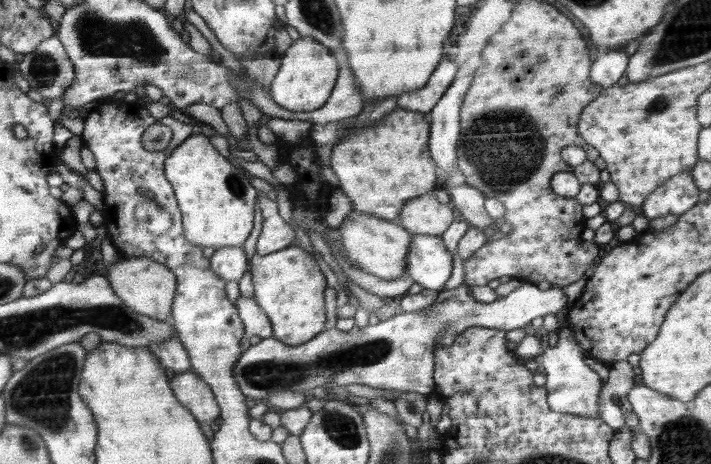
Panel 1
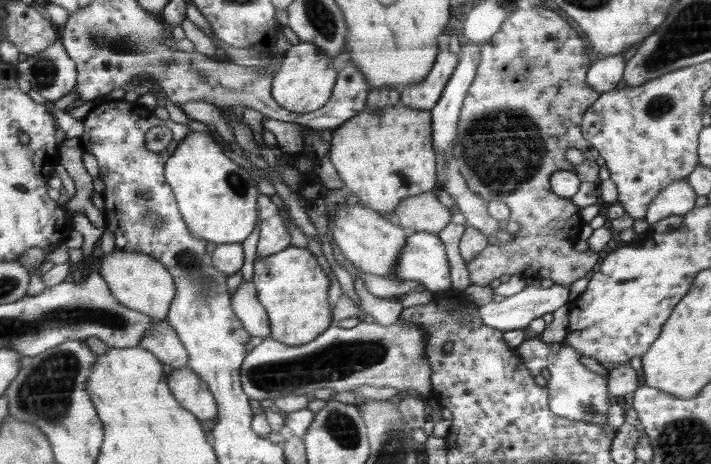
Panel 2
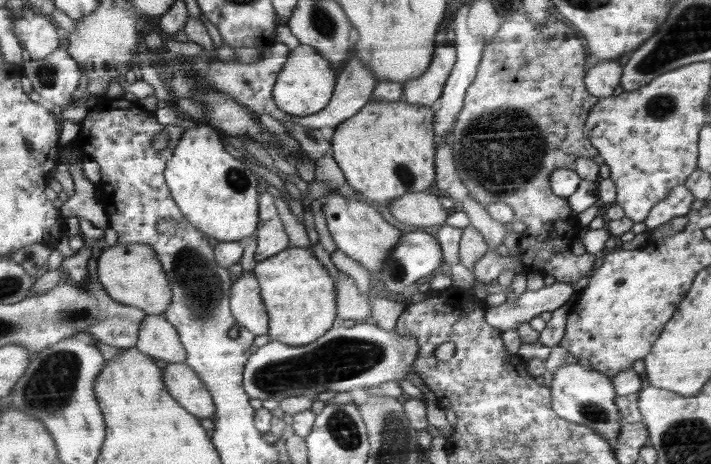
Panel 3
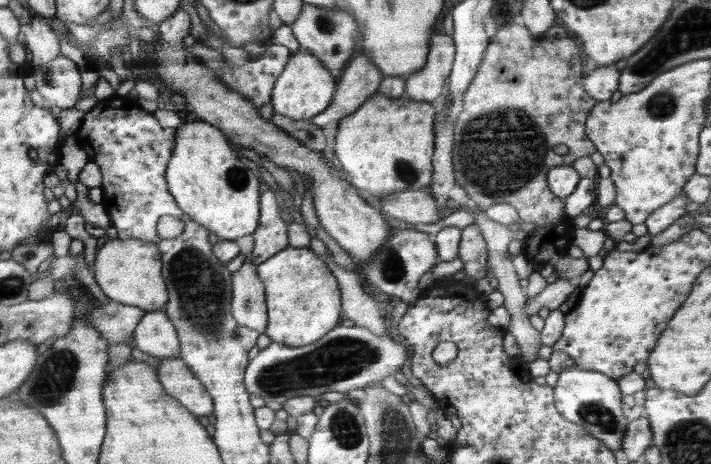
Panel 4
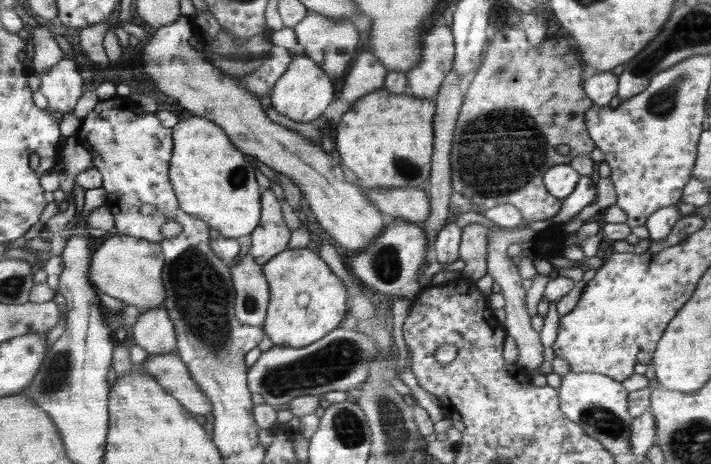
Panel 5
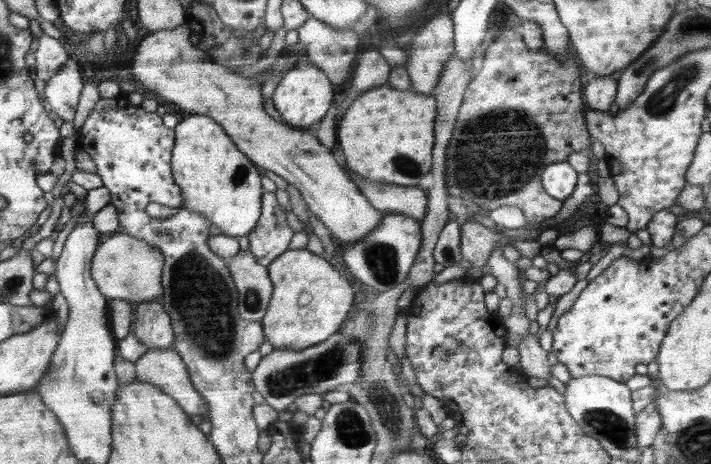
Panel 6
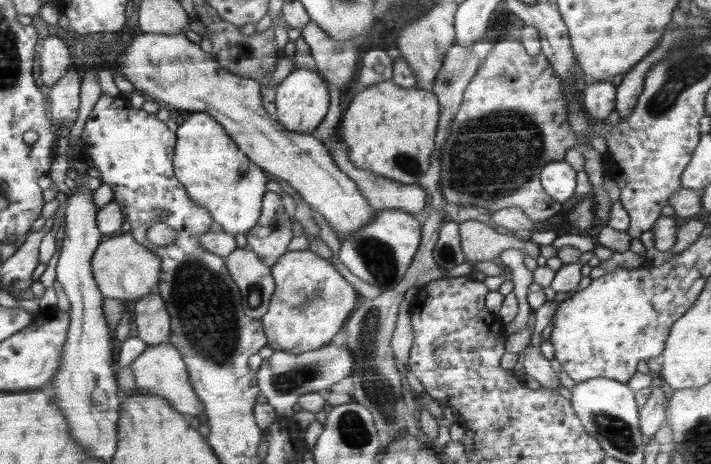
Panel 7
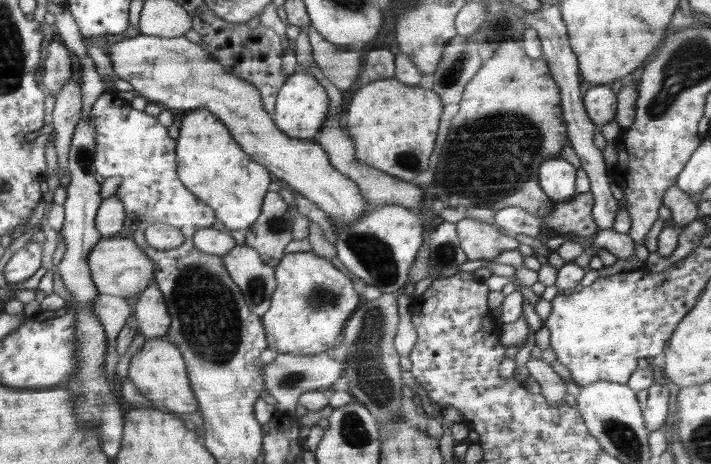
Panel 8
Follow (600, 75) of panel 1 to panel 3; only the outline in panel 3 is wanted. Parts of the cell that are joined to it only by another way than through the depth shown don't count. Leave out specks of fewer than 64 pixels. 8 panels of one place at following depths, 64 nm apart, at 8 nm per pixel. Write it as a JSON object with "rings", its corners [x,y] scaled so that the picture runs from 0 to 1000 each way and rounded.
{"rings":[[[847,129],[827,151],[826,194],[842,213],[852,211],[872,181],[872,164],[876,164],[875,140],[869,129]]]}

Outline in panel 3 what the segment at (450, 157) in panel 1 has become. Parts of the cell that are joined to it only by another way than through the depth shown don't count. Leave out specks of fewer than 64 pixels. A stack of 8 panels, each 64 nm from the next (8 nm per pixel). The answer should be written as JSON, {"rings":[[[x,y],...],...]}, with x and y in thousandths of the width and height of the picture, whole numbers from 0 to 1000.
{"rings":[[[650,11],[641,24],[640,39],[637,43],[637,58],[640,63],[640,108],[644,112],[644,125],[647,125],[647,129],[640,134],[640,142],[636,149],[634,159],[636,168],[630,166],[627,190],[623,192],[623,207],[617,211],[613,226],[613,306],[619,306],[622,300],[630,297],[630,284],[636,280],[639,259],[641,259],[641,250],[644,250],[647,233],[650,233],[650,220],[654,209],[653,203],[655,203],[657,190],[668,170],[684,93],[681,80],[665,75],[665,69],[660,67],[657,50],[660,15],[661,11]]]}

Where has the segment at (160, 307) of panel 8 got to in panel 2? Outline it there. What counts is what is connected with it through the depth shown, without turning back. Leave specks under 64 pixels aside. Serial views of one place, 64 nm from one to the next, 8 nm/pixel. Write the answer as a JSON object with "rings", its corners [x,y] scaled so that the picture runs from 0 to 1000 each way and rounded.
{"rings":[[[217,688],[214,711],[197,735],[195,750],[212,756],[226,780],[239,784],[245,795],[262,789],[267,776],[257,735],[233,690]]]}

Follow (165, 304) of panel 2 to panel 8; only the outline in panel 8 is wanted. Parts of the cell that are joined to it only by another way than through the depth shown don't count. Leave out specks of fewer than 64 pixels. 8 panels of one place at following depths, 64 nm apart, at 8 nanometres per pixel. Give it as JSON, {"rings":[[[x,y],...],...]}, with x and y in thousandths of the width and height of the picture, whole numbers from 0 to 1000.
{"rings":[[[177,506],[172,513],[143,511],[127,541],[122,565],[128,575],[128,597],[139,623],[139,634],[156,634],[174,642],[198,631],[207,621],[218,595],[218,565],[203,547],[186,513]]]}

